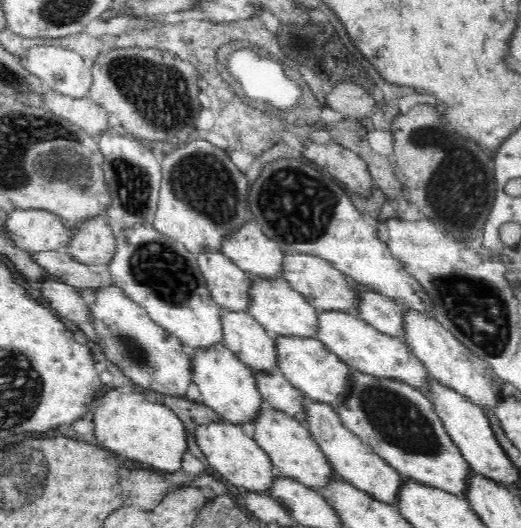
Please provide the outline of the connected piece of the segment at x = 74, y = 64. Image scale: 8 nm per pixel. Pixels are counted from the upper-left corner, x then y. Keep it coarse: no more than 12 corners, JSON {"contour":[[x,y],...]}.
{"contour":[[35,46],[23,67],[51,90],[84,98],[92,66],[66,48]]}

